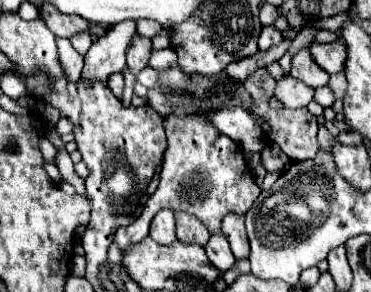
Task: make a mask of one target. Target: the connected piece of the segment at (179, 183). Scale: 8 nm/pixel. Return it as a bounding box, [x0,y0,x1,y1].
[116,115,260,251]

